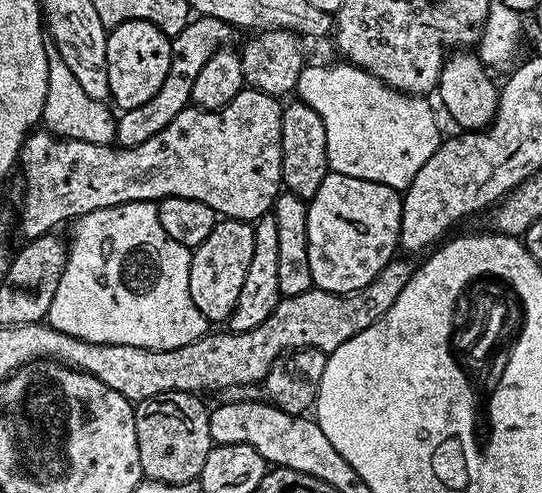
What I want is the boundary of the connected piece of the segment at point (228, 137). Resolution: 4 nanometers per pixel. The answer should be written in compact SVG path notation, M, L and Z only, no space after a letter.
M245 88L238 92L238 96L234 96L234 100L230 100L230 104L226 104L220 110L185 108L182 112L178 112L178 116L174 116L174 120L170 120L170 124L166 124L166 128L162 128L162 132L150 136L150 140L146 140L142 144L127 148L117 148L115 145L112 145L113 147L99 146L98 143L92 142L96 140L85 140L83 138L59 138L56 134L48 133L47 129L33 129L32 133L25 138L24 147L20 149L20 157L18 159L18 174L20 170L20 178L24 181L24 199L20 202L20 230L24 233L23 237L30 239L37 238L43 234L51 234L57 228L60 228L56 226L62 225L63 222L69 221L68 223L71 223L73 220L83 216L83 214L89 214L102 208L121 206L127 202L156 202L159 199L169 198L170 196L202 200L202 204L214 208L217 215L255 223L257 218L271 211L277 194L281 193L282 190L280 177L280 169L282 168L282 116L282 102L279 97Z

